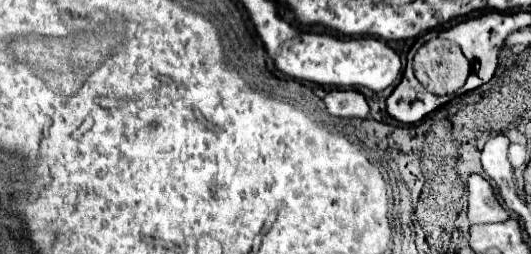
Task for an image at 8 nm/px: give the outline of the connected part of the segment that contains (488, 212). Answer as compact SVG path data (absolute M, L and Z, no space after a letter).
M471 174L467 180L467 200L469 200L467 216L473 224L505 222L509 218L507 210L499 204L491 184L479 174Z

